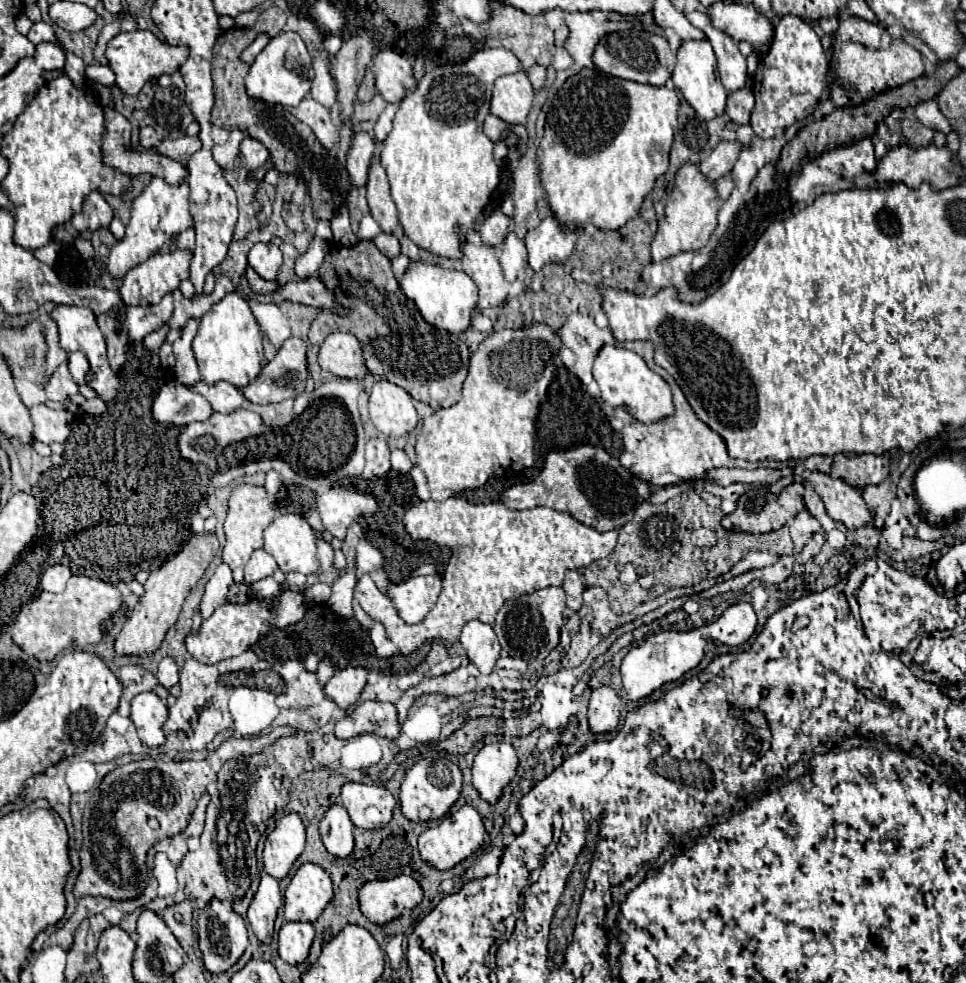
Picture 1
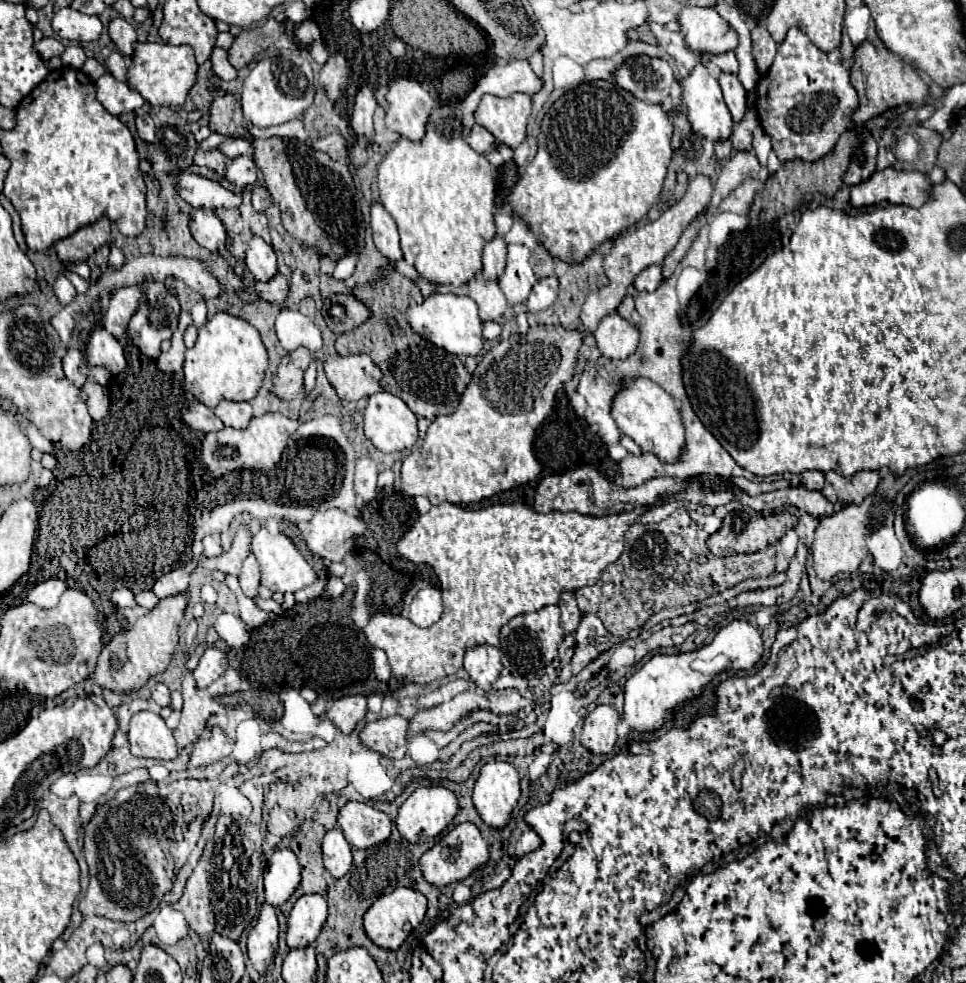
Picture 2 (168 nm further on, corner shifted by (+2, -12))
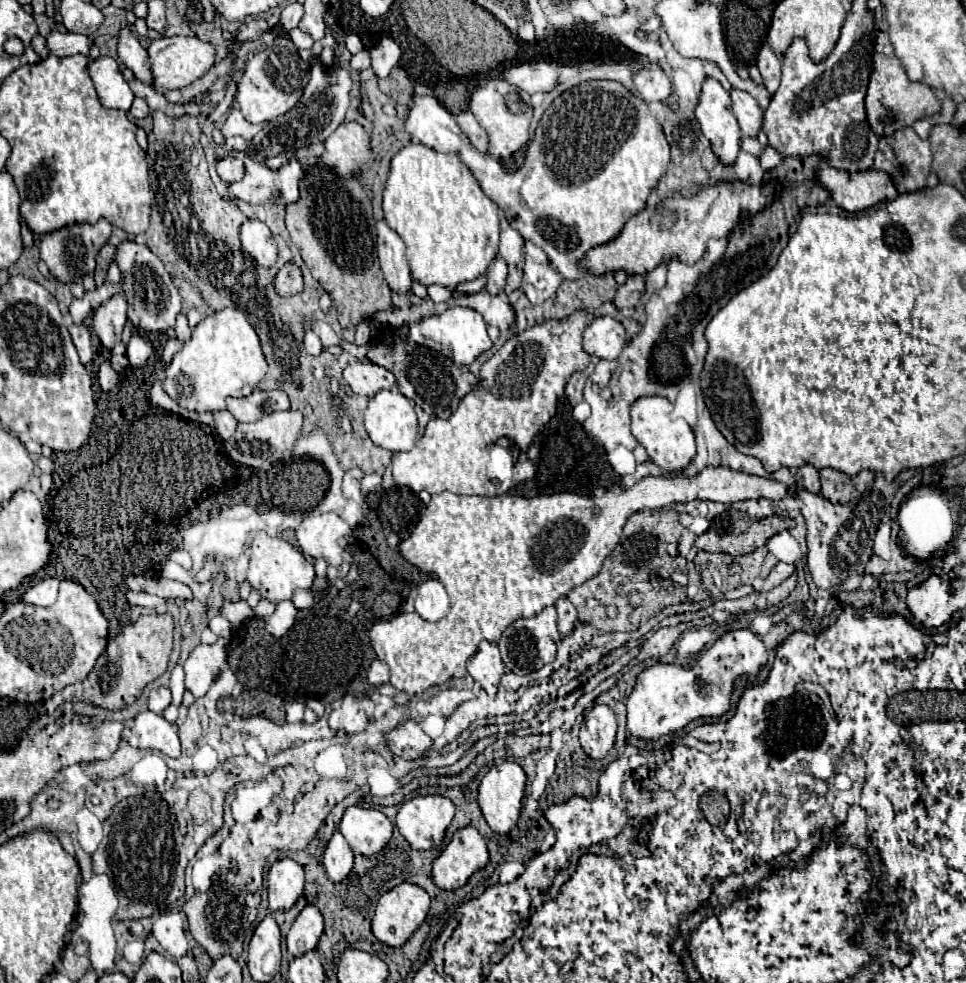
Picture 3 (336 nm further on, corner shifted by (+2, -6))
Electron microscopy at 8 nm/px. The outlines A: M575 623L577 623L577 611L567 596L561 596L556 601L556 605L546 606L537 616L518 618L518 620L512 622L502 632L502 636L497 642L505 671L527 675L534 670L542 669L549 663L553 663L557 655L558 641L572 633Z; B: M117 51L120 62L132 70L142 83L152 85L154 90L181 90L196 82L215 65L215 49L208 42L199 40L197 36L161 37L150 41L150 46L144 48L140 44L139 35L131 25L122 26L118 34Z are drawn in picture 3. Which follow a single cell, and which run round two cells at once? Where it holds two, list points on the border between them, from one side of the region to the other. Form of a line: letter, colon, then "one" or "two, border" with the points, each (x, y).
A: two, border (555, 605), (556, 627), (562, 636)
B: two, border (147, 49), (150, 67), (151, 84)

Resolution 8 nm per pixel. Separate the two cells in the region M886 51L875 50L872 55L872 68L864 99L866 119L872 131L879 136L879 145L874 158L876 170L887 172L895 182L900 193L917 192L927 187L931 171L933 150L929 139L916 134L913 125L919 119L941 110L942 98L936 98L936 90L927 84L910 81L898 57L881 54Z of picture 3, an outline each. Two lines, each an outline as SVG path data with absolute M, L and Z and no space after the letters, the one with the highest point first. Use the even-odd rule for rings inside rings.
M875 50L872 55L872 68L869 84L864 99L866 119L872 131L879 137L892 135L901 128L914 125L917 120L924 119L931 114L938 114L941 110L942 98L936 98L936 90L927 84L910 81L906 70L898 57L892 53L890 56L881 54L886 51Z
M913 125L901 128L892 135L879 137L879 145L874 158L876 170L887 172L895 182L900 193L917 192L927 187L927 178L931 171L933 150L929 139L916 134Z

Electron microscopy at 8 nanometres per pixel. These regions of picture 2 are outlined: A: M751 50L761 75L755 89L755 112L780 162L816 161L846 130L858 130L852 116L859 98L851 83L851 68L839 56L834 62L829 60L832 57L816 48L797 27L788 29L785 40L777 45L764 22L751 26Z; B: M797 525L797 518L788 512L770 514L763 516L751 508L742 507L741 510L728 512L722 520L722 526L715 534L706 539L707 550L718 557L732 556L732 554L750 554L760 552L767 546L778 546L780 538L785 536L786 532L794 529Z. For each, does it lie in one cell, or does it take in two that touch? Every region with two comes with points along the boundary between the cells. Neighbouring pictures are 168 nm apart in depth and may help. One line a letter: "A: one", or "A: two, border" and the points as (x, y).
A: two, border (778, 45), (771, 65), (761, 75)
B: one

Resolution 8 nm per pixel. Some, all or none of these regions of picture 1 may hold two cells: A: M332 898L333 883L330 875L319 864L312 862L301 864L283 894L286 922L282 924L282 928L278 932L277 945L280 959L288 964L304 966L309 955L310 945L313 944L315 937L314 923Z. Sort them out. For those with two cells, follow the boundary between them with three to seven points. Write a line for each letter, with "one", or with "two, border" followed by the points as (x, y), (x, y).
A: two, border (286, 921), (309, 921), (313, 924)

